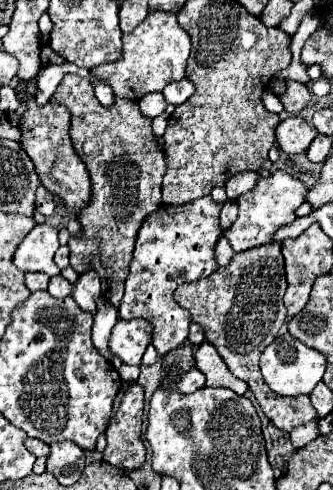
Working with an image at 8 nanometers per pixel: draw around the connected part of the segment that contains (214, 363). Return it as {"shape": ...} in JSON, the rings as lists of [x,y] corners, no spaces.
{"shape":[[[204,342],[196,352],[194,352],[194,362],[196,362],[196,368],[200,372],[204,372],[206,376],[206,386],[222,386],[222,388],[230,388],[234,390],[236,394],[244,394],[246,392],[246,382],[236,378],[230,368],[226,366],[226,362],[222,362],[218,350],[210,344],[210,342]]]}

